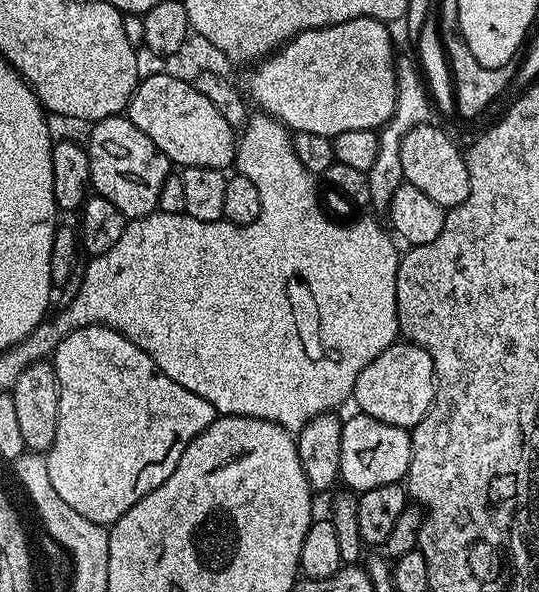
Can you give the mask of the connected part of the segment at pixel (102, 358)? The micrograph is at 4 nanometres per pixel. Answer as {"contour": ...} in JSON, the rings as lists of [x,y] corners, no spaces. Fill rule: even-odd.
{"contour":[[[88,325],[82,329],[72,329],[54,350],[51,364],[59,383],[59,423],[55,427],[55,443],[45,457],[47,475],[51,475],[51,484],[55,486],[55,491],[63,499],[63,503],[68,503],[74,511],[79,511],[83,519],[91,519],[91,523],[108,527],[119,520],[128,509],[135,507],[135,503],[139,503],[143,495],[155,491],[155,487],[162,485],[171,475],[171,471],[175,471],[175,463],[179,463],[179,455],[183,455],[191,439],[195,439],[219,416],[217,410],[211,407],[211,403],[207,403],[207,399],[199,399],[199,395],[179,387],[175,379],[167,379],[167,375],[159,371],[155,359],[151,359],[147,351],[135,347],[131,339],[127,339],[122,333],[109,328],[108,325]]]}

